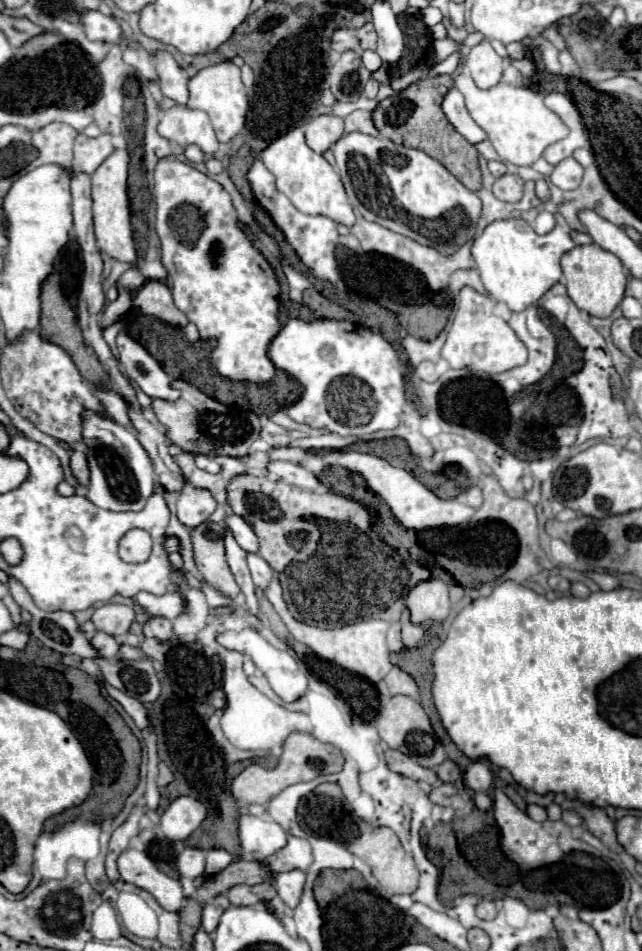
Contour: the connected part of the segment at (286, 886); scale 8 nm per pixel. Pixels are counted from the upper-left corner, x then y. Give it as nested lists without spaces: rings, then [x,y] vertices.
[[[288,871],[288,873],[278,873],[278,877],[274,881],[274,887],[278,891],[278,897],[290,909],[294,909],[300,903],[304,883],[306,883],[306,873],[304,871]]]

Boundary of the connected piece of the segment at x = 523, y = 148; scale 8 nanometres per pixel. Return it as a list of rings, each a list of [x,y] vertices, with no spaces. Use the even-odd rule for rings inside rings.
[[[466,73],[456,77],[456,87],[464,93],[466,107],[472,119],[488,133],[488,139],[492,141],[502,161],[514,165],[532,165],[542,157],[548,145],[556,143],[568,133],[558,115],[554,115],[544,105],[544,95],[538,91],[526,87],[514,87],[508,83],[498,83],[496,87],[482,91],[472,83],[472,79]]]

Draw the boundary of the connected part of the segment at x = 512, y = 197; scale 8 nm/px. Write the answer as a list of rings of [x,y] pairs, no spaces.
[[[504,175],[494,183],[494,195],[502,201],[516,203],[522,199],[522,193],[524,193],[524,181],[518,175]]]

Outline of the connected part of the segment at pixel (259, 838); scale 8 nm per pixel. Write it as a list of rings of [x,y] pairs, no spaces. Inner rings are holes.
[[[254,815],[240,817],[240,845],[242,859],[246,861],[264,861],[272,853],[280,851],[286,845],[288,835],[274,821],[264,821]]]

